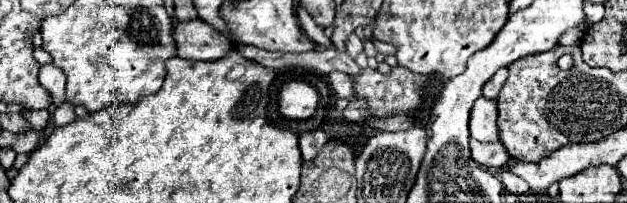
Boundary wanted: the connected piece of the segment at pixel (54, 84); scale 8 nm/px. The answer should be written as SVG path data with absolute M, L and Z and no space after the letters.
M52 64L40 66L40 74L38 74L40 84L52 94L54 104L60 106L64 102L64 84L66 84L66 76L62 76L58 72L58 68L54 68Z

